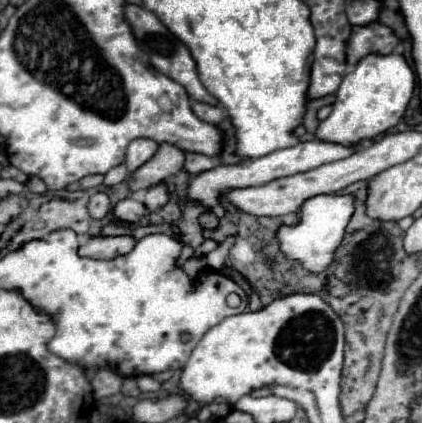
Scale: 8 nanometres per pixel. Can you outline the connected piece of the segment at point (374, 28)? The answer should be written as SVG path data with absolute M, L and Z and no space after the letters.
M370 22L364 26L352 26L352 34L346 44L346 62L356 66L358 60L362 60L368 54L392 54L398 44L396 34L380 24L380 22Z

